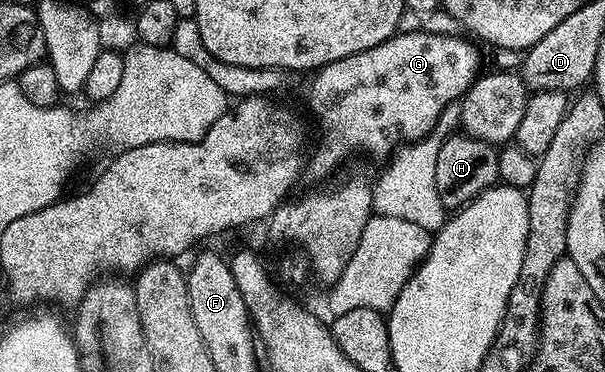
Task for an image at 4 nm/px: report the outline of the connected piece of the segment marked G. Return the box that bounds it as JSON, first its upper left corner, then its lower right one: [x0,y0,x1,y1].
[304,31,480,179]

